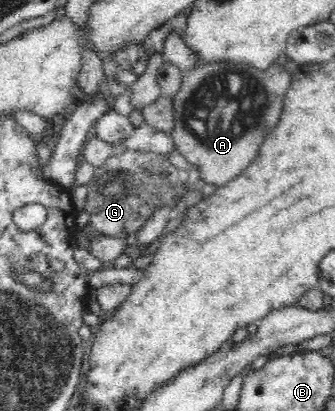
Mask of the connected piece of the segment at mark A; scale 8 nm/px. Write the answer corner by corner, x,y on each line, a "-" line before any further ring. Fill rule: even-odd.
245,63
199,64
183,77
179,93
172,101
176,120
172,129
175,149
180,151
191,168
192,165
200,168
200,178
204,183
219,187
234,180
254,160
265,135
277,125
283,109
284,95
291,80
292,74
277,63
265,70

